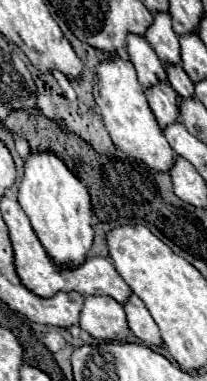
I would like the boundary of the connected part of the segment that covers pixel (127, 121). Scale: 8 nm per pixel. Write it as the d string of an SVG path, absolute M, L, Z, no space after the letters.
M114 54L110 60L100 62L96 66L92 92L94 92L96 106L100 108L104 126L106 126L112 142L116 144L116 148L120 148L122 152L126 152L128 156L132 156L136 160L142 160L146 166L156 168L158 172L172 168L176 154L170 148L170 144L166 142L152 110L146 102L144 90L136 78L136 70L130 60L124 60L118 54Z

